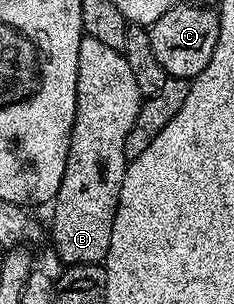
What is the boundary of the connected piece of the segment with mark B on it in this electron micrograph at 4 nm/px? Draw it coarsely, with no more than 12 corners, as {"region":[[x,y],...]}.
{"region":[[82,35],[53,208],[62,265],[101,264],[143,103],[134,65]]}

